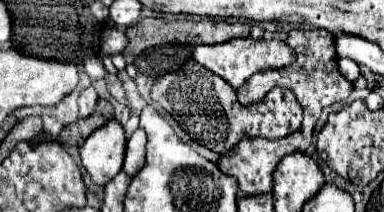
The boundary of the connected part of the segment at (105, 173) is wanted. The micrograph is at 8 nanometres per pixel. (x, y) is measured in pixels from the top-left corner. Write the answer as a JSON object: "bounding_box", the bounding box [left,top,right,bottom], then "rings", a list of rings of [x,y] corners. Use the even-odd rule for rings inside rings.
{"bounding_box":[80,118,126,186],"rings":[[[112,118],[96,134],[90,134],[80,146],[80,158],[94,184],[106,186],[120,170],[126,152],[126,136],[122,124]]]}

